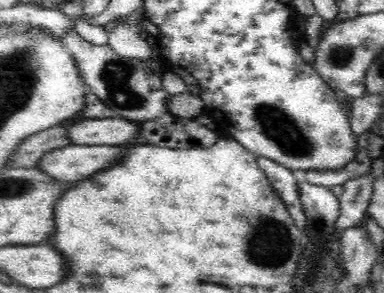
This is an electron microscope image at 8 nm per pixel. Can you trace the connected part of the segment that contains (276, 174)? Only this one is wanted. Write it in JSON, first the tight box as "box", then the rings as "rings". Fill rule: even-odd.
{"box":[257,157,306,230],"rings":[[[260,157],[257,161],[259,167],[266,172],[268,180],[272,182],[274,190],[280,194],[280,198],[282,198],[282,200],[286,202],[286,206],[290,208],[290,214],[292,214],[292,218],[296,221],[296,226],[304,230],[306,218],[302,201],[300,201],[300,189],[298,189],[296,172],[266,157]]]}

